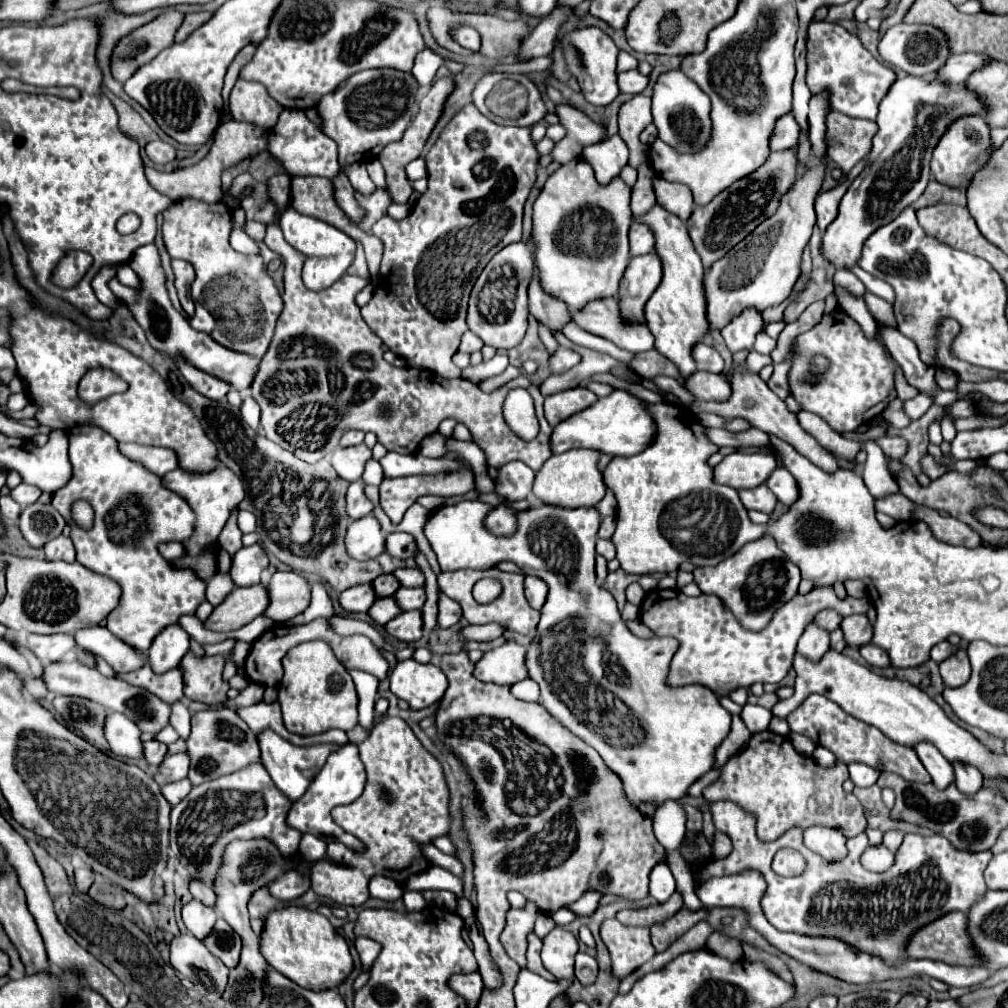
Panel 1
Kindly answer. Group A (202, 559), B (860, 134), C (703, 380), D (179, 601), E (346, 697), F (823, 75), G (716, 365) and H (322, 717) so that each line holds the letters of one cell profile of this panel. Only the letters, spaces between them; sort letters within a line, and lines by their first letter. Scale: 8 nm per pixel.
A
B
C
D
E H
F
G

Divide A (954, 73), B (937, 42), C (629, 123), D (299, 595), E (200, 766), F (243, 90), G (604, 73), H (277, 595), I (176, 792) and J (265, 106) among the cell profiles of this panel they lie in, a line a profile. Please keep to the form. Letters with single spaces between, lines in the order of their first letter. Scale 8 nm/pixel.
A
B
C
D H
E
F J
G
I

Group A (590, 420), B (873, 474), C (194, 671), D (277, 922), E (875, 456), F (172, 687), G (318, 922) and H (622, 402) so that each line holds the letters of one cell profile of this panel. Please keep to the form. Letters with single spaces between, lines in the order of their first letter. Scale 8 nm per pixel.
A H
B E
C
D G
F

